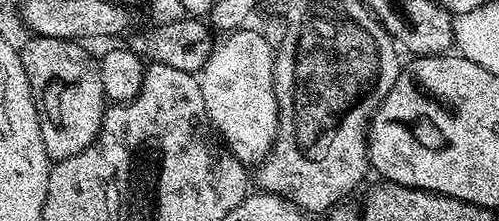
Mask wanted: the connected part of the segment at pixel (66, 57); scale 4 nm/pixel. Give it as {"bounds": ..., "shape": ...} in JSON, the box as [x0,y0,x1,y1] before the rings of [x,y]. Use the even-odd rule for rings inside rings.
{"bounds":[20,36,107,163],"shape":[[[30,36],[30,41],[20,46],[23,71],[27,71],[33,100],[37,102],[37,118],[43,135],[43,147],[47,147],[50,162],[56,163],[71,155],[79,155],[96,139],[101,130],[107,98],[103,91],[103,79],[99,79],[98,62],[88,53],[84,44],[63,39]]]}

